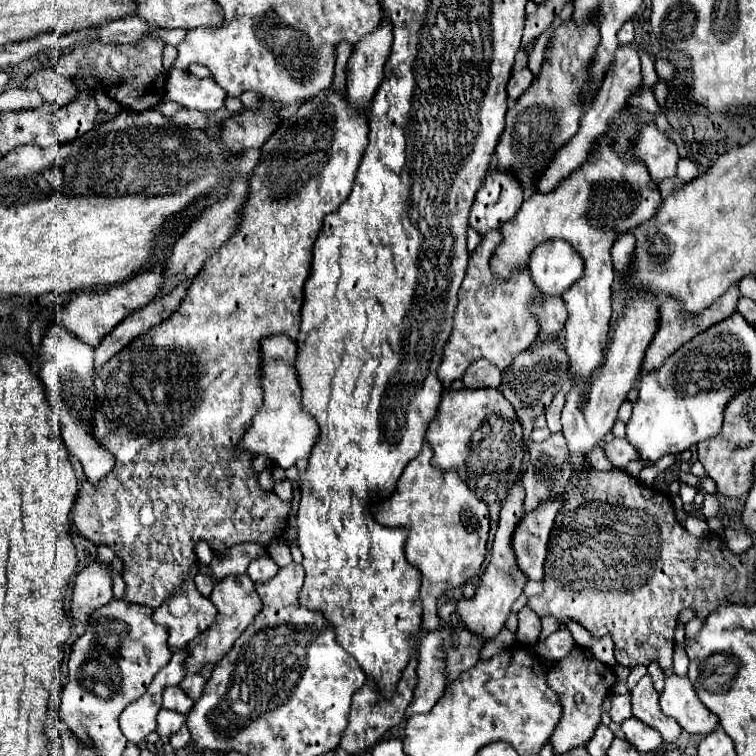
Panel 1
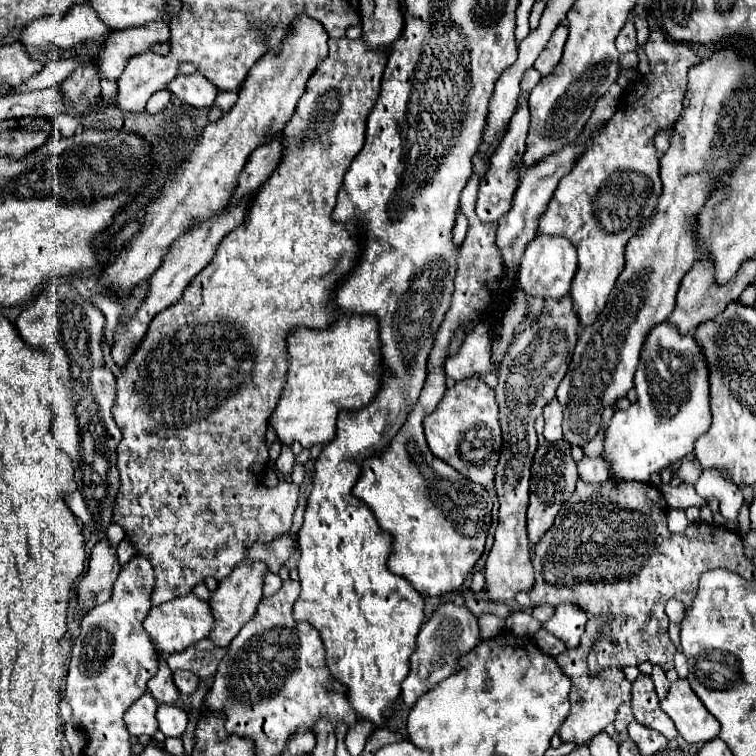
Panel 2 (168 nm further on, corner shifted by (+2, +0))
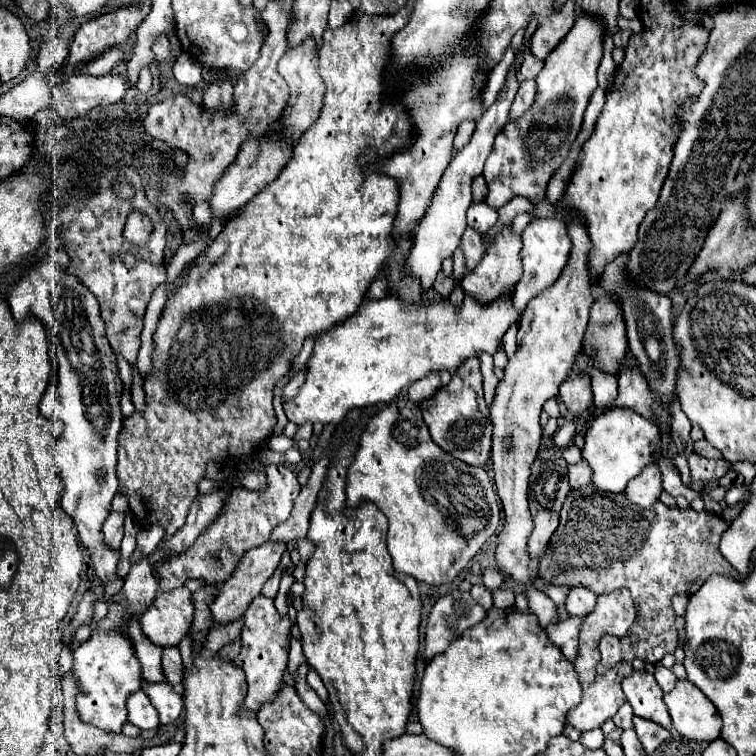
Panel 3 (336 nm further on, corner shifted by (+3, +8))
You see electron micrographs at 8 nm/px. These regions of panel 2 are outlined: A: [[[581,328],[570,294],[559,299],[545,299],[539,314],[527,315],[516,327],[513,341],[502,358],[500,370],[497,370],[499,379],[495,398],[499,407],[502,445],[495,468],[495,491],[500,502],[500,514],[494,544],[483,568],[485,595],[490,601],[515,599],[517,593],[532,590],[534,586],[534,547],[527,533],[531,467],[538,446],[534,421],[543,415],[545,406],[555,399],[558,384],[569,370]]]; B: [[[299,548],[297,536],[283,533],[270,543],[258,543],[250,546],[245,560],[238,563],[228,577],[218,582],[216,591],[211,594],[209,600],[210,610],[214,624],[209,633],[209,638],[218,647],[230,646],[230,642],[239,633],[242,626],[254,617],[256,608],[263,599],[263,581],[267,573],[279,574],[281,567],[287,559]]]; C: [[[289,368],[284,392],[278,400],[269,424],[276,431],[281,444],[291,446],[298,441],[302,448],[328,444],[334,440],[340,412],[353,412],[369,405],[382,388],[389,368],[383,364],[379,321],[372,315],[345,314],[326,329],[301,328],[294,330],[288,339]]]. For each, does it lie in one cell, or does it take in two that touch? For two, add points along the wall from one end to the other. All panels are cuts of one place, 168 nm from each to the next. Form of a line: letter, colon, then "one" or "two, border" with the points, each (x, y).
A: one
B: two, border (244, 560), (261, 560), (268, 567), (269, 571)
C: one

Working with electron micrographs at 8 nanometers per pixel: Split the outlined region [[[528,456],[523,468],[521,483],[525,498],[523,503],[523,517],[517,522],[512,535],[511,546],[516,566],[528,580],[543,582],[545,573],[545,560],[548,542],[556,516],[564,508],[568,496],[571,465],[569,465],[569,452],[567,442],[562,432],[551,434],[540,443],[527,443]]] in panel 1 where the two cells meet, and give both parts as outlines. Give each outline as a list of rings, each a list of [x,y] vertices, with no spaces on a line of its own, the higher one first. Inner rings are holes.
[[[562,432],[551,434],[540,443],[527,443],[527,450],[528,456],[521,477],[525,492],[523,503],[525,512],[536,509],[539,502],[545,499],[556,498],[568,491],[569,480],[572,479],[567,442]]]
[[[565,491],[556,498],[548,498],[539,502],[536,509],[523,513],[520,522],[517,522],[514,534],[512,535],[511,546],[513,556],[516,558],[516,566],[520,569],[521,574],[524,574],[528,580],[543,582],[548,542],[552,528],[555,525],[556,516],[558,516],[561,513],[561,509],[564,508],[567,496],[568,491]]]

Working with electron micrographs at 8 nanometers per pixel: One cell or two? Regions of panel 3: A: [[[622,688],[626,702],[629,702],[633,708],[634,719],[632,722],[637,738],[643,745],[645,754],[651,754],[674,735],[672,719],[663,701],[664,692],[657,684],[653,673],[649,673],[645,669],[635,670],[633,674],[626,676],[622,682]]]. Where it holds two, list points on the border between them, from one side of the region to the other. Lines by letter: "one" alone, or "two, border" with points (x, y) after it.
A: two, border (634, 716), (647, 718), (672, 730)

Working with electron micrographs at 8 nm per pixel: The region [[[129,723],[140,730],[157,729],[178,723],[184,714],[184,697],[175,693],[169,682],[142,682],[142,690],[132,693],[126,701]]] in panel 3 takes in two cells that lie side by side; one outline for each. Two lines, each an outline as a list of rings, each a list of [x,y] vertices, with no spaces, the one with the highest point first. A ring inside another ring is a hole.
[[[142,682],[142,690],[147,694],[155,709],[157,709],[160,724],[163,726],[178,723],[184,714],[184,697],[175,693],[169,682]]]
[[[143,690],[132,693],[126,701],[129,723],[136,725],[140,730],[160,728],[160,719],[157,709]]]

